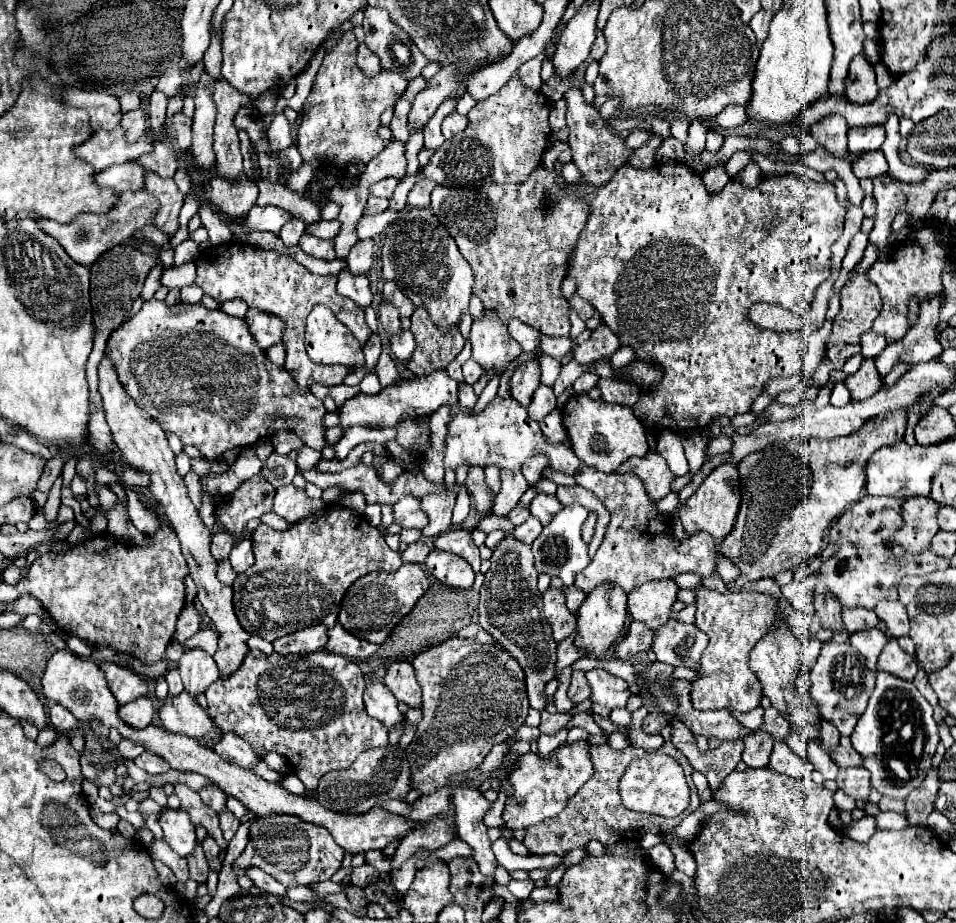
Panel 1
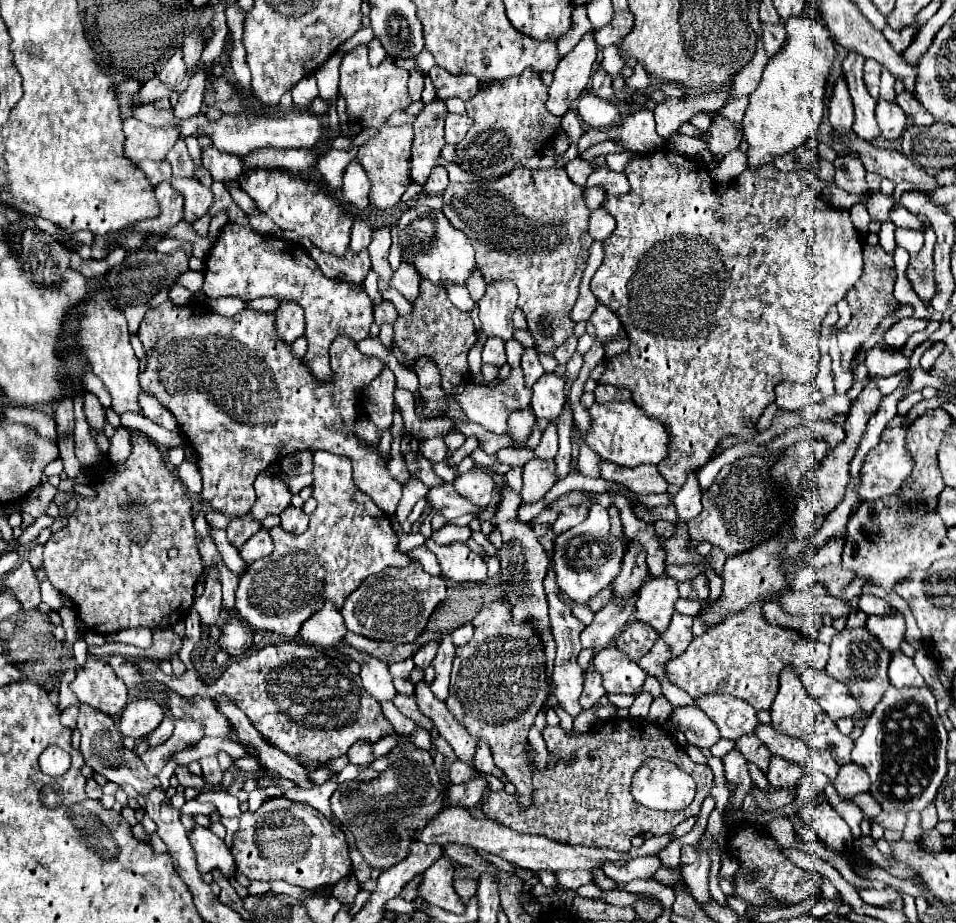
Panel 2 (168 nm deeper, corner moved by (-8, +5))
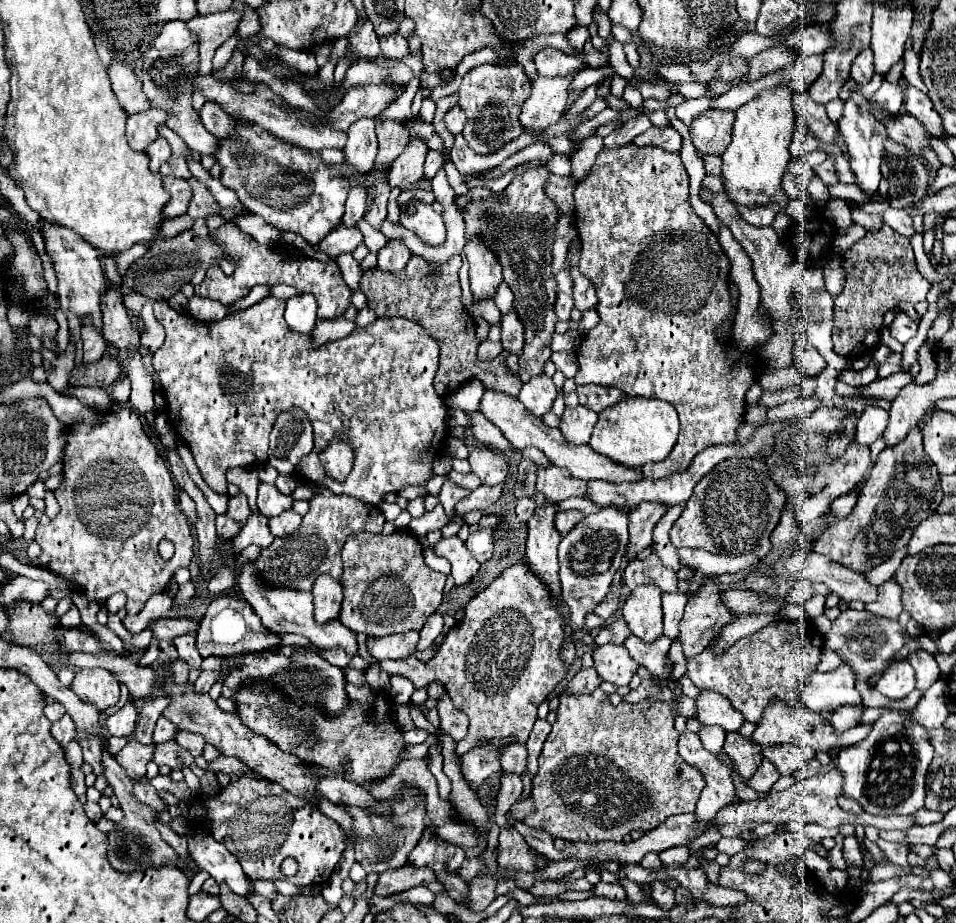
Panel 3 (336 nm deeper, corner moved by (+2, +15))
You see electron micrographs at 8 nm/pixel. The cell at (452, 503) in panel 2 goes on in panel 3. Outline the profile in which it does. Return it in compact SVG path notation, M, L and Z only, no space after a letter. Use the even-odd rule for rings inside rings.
M481 485L471 493L471 497L459 501L455 505L455 511L457 513L467 513L475 509L485 511L489 505L493 505L501 497L501 493L503 493L503 485Z

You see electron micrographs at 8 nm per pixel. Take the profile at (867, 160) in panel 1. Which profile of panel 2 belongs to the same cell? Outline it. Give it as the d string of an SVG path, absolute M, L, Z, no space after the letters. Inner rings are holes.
M839 155L835 159L835 183L837 187L845 189L847 193L865 193L865 167L859 157L853 155Z

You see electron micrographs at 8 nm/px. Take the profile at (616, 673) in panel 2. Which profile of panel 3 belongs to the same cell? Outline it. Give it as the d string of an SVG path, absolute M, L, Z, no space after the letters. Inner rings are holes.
M601 645L593 653L595 669L603 681L611 681L613 685L629 685L631 677L637 673L637 663L629 657L623 645Z

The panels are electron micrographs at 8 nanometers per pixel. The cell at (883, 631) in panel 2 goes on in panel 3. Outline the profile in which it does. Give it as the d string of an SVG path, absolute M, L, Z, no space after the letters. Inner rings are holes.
M889 579L887 583L879 585L877 587L877 601L873 603L867 603L865 609L879 615L879 617L891 617L891 619L897 619L899 613L903 611L901 607L901 587L899 583L893 579Z

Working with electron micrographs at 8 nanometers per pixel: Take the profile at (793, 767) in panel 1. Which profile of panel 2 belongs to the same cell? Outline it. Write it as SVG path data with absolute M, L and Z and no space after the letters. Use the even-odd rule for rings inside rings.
M773 757L767 771L767 781L771 783L773 789L785 789L785 787L797 785L803 775L805 775L803 763L791 763L789 759Z

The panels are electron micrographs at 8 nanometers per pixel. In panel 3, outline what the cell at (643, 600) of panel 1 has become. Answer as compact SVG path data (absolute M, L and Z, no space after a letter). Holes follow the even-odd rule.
M641 585L631 591L623 603L623 619L633 635L643 643L651 643L663 635L661 591L655 585Z

